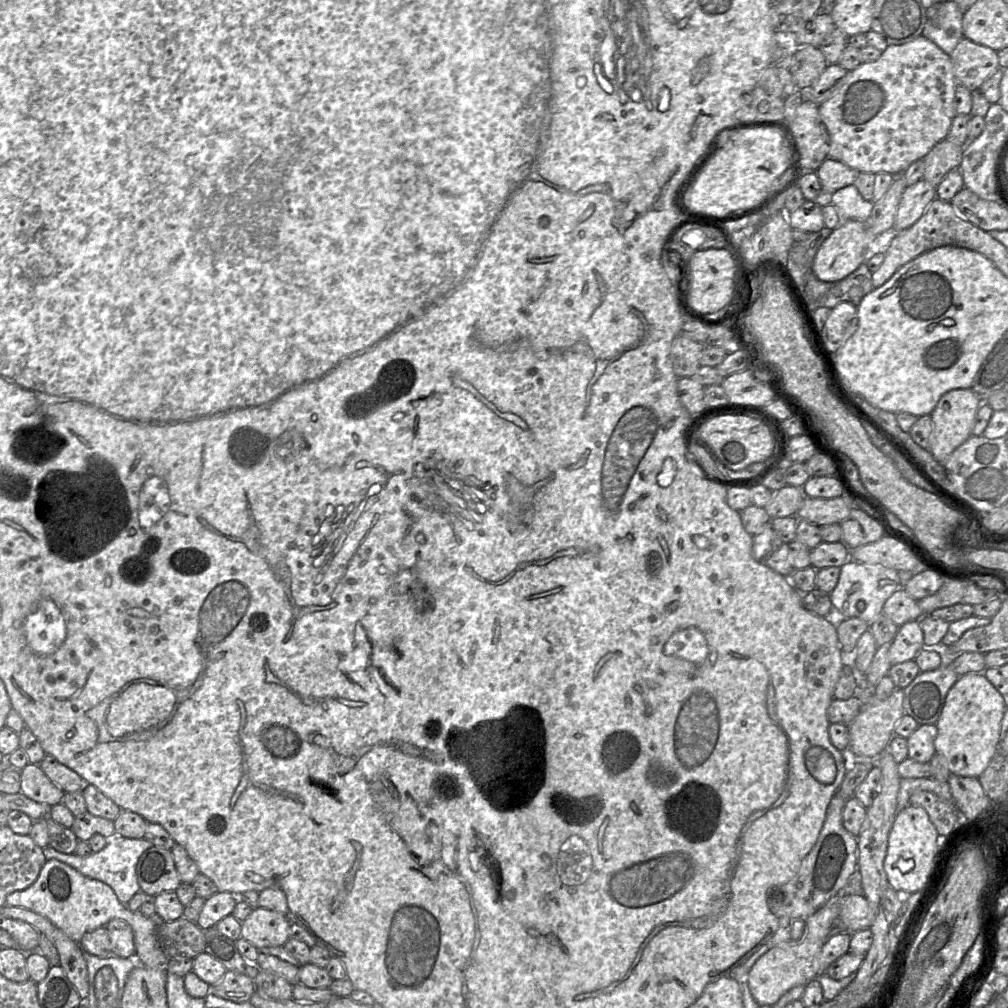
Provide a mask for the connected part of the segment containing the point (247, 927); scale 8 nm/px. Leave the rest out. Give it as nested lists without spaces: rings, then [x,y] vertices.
[[[258,907],[241,923],[241,937],[256,948],[283,946],[289,939],[290,919]]]

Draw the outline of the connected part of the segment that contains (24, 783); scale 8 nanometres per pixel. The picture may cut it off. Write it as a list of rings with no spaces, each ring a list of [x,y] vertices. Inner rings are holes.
[[[28,763],[21,769],[21,793],[28,798],[50,806],[60,804],[65,792],[54,784],[39,764]]]

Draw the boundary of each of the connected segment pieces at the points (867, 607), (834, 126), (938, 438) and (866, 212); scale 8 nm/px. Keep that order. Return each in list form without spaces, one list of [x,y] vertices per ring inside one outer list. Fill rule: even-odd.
[[[848,559],[840,567],[836,587],[829,593],[833,605],[833,618],[860,618],[871,625],[882,613],[886,600],[901,588],[898,571],[880,564],[859,563]]]
[[[920,35],[900,44],[888,45],[877,60],[860,63],[848,71],[843,83],[818,106],[819,116],[828,134],[828,156],[858,172],[903,174],[916,160],[947,137],[955,109],[954,66],[950,55]]]
[[[971,388],[945,393],[931,413],[932,445],[930,452],[941,465],[968,438],[976,422],[982,399]]]
[[[854,184],[836,190],[832,202],[842,219],[853,219],[865,223],[870,217],[874,203],[865,200]]]

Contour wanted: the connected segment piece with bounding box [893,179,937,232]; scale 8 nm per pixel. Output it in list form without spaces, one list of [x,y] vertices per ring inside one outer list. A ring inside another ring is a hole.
[[[924,179],[905,188],[896,213],[893,230],[911,227],[936,197],[936,187]]]

